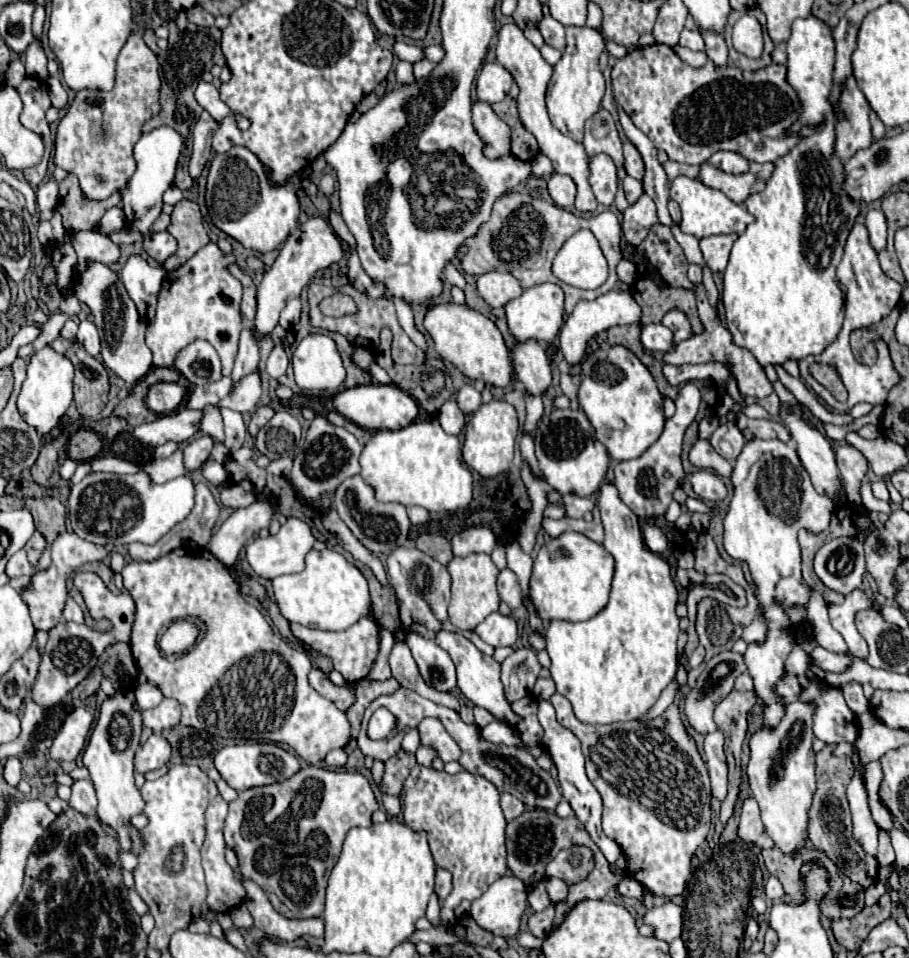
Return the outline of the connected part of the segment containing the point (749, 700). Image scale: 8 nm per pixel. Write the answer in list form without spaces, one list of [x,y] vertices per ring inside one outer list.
[[[750,690],[746,692],[746,698],[724,698],[716,710],[714,710],[714,722],[726,736],[726,760],[728,760],[728,794],[722,800],[720,808],[720,820],[726,822],[734,812],[734,802],[738,796],[740,786],[740,750],[742,742],[748,730],[748,712],[758,702],[756,694]]]

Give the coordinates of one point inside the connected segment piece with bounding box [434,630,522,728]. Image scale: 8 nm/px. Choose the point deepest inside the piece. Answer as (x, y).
(478, 675)

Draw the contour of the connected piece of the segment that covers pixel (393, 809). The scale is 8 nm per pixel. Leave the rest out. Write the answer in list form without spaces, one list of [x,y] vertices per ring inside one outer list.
[[[384,794],[384,796],[382,796],[382,804],[384,804],[384,808],[386,808],[386,812],[388,812],[390,816],[398,816],[400,810],[402,810],[400,798],[396,798],[396,796],[388,796],[388,794]]]

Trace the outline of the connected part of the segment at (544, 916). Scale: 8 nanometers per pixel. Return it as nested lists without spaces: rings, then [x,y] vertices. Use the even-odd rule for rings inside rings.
[[[554,904],[544,908],[542,912],[534,912],[528,916],[528,930],[536,938],[544,938],[548,934],[548,930],[552,928],[552,924],[554,924]]]

